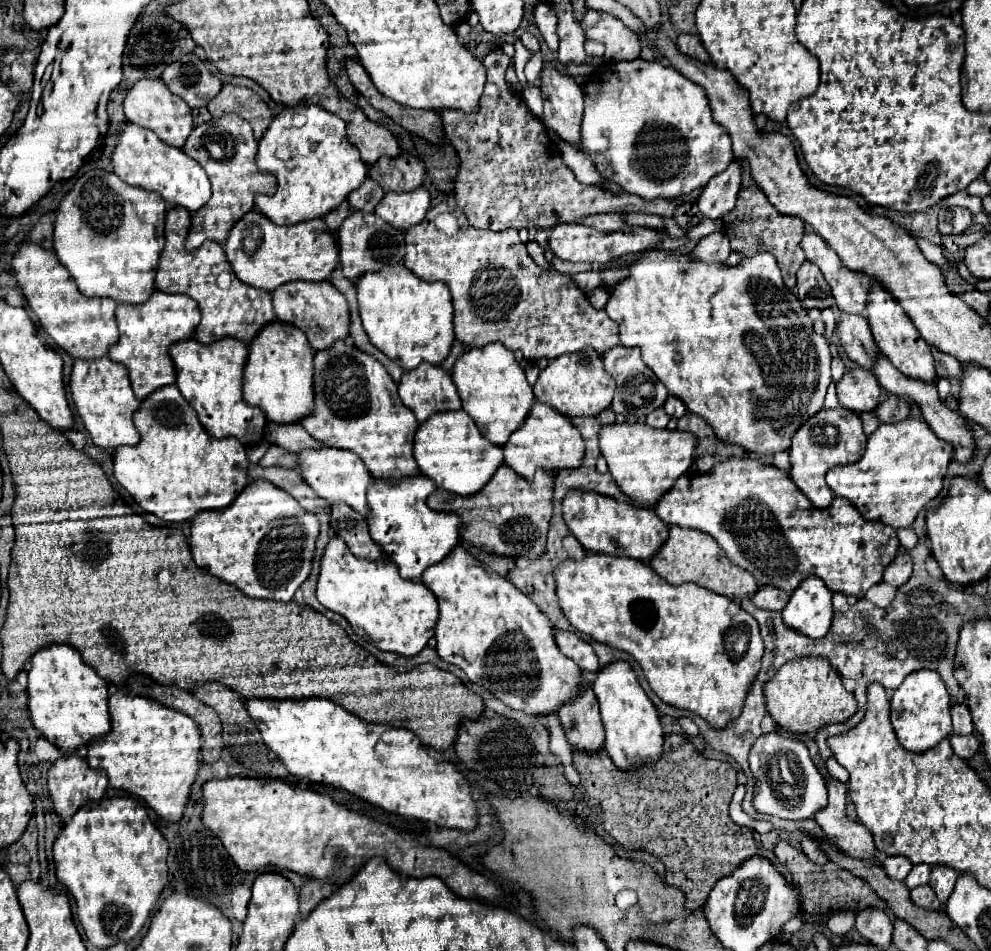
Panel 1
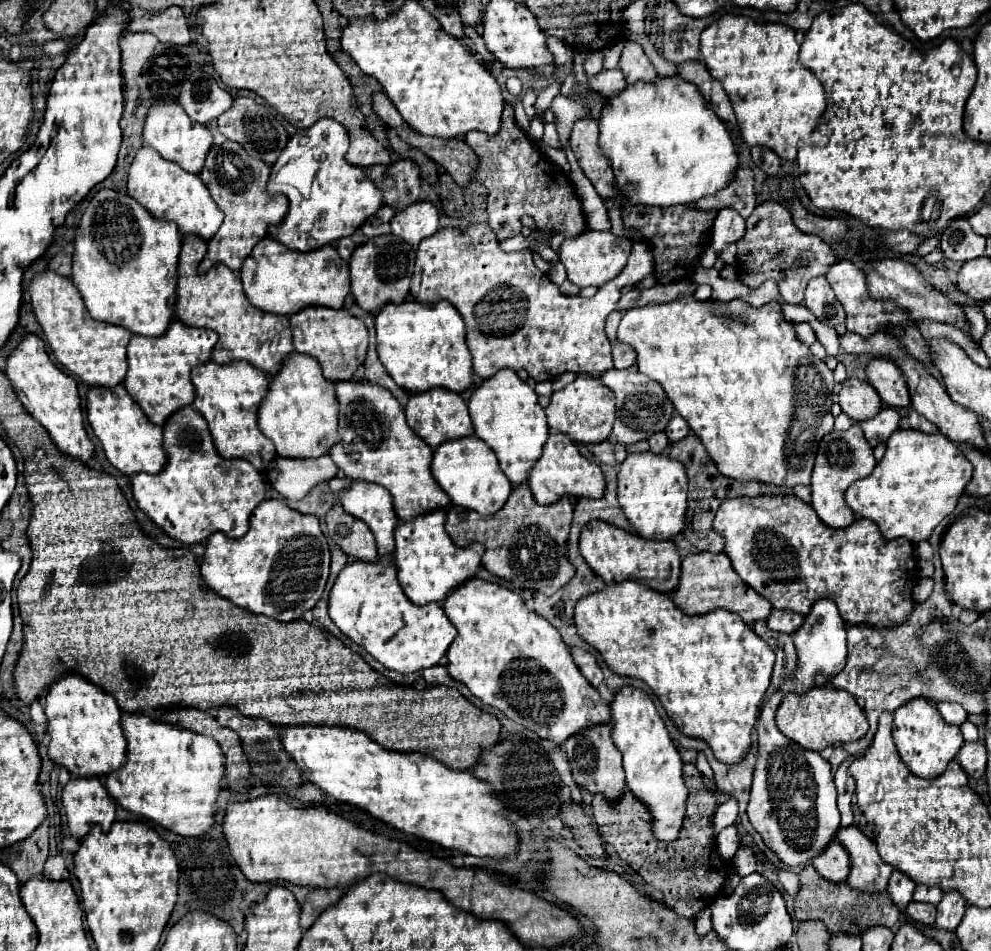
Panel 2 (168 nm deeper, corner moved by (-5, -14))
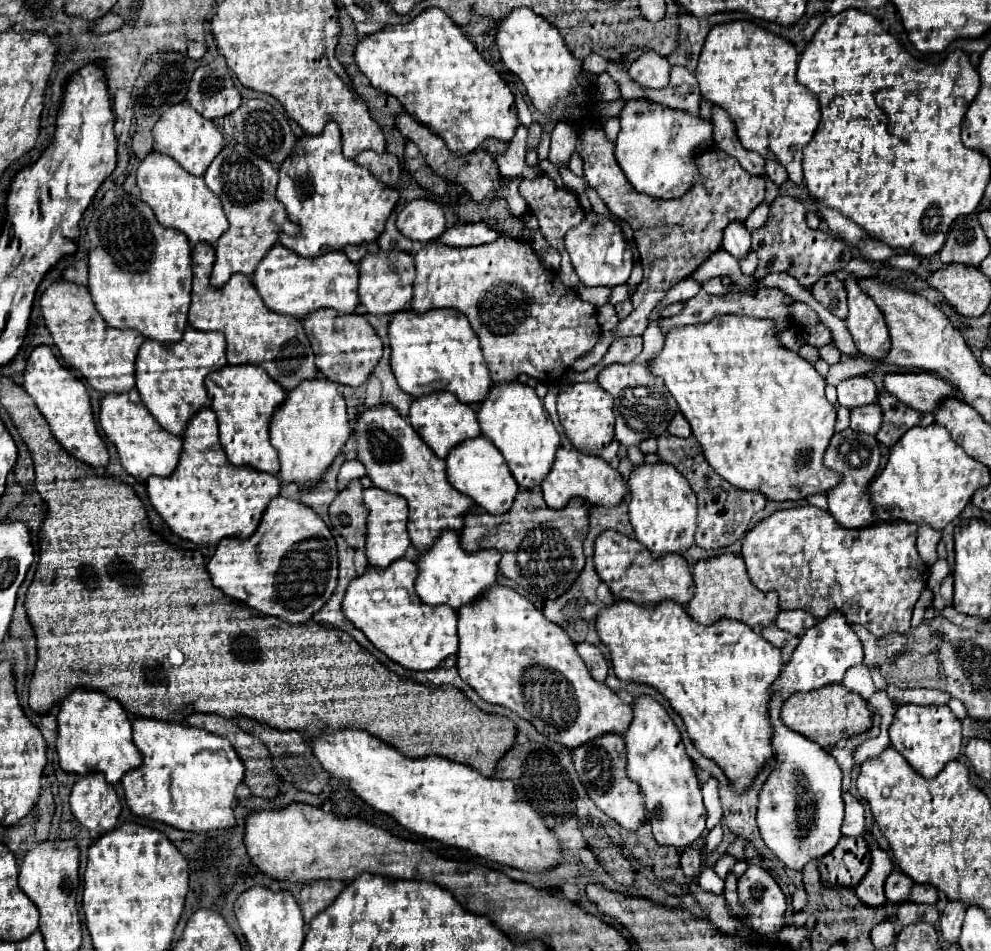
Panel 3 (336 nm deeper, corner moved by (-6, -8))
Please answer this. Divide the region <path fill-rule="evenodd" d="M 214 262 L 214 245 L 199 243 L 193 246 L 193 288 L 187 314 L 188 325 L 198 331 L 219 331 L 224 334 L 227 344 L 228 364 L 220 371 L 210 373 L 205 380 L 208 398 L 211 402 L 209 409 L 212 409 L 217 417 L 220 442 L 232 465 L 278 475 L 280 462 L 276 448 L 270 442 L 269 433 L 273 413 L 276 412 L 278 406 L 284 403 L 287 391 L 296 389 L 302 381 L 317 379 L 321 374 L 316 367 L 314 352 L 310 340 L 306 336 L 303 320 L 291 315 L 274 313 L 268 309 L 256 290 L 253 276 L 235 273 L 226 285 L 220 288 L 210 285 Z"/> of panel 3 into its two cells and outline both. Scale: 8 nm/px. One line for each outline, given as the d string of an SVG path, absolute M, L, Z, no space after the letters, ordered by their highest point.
M199 243L193 246L193 288L187 314L188 325L198 331L219 331L224 334L228 364L256 365L265 369L267 376L272 377L285 391L292 391L302 381L321 376L303 320L268 309L256 290L253 276L235 273L220 288L210 285L214 262L214 245Z
M226 364L220 371L210 373L206 377L205 385L211 402L209 409L212 409L217 417L220 442L230 463L238 467L249 467L261 473L278 475L280 462L276 448L270 442L269 430L273 413L284 403L287 391L272 377L267 376L265 369L256 365Z

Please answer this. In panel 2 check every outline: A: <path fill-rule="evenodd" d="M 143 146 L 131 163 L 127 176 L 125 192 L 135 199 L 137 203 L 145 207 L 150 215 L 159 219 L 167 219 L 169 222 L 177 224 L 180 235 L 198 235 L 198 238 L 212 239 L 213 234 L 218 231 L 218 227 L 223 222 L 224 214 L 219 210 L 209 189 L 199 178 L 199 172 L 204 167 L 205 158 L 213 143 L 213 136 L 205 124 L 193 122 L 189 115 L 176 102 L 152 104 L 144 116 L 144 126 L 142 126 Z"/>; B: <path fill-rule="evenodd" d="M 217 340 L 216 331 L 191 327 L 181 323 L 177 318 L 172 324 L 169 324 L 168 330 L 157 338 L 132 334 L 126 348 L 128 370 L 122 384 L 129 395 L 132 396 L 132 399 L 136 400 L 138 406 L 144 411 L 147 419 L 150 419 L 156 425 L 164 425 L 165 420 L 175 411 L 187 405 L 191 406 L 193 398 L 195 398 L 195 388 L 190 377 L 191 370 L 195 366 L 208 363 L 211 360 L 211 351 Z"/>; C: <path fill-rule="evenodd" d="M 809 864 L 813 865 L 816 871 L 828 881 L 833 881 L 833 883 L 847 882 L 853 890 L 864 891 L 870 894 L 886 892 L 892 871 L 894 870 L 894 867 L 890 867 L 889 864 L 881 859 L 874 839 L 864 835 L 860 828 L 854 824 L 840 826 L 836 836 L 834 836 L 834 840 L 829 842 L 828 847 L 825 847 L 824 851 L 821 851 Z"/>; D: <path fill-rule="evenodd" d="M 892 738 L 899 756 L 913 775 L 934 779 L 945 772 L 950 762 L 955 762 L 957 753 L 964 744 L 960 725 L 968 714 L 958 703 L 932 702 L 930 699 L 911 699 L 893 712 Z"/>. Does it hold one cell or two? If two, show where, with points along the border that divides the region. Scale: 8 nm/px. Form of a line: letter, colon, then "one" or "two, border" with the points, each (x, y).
A: two, border (143, 145), (150, 146), (160, 156), (176, 162), (189, 172), (197, 174)
B: one
C: two, border (833, 840), (836, 840), (844, 848), (848, 857), (849, 866), (846, 881)
D: two, border (936, 702), (936, 708), (941, 717), (946, 722), (958, 726)

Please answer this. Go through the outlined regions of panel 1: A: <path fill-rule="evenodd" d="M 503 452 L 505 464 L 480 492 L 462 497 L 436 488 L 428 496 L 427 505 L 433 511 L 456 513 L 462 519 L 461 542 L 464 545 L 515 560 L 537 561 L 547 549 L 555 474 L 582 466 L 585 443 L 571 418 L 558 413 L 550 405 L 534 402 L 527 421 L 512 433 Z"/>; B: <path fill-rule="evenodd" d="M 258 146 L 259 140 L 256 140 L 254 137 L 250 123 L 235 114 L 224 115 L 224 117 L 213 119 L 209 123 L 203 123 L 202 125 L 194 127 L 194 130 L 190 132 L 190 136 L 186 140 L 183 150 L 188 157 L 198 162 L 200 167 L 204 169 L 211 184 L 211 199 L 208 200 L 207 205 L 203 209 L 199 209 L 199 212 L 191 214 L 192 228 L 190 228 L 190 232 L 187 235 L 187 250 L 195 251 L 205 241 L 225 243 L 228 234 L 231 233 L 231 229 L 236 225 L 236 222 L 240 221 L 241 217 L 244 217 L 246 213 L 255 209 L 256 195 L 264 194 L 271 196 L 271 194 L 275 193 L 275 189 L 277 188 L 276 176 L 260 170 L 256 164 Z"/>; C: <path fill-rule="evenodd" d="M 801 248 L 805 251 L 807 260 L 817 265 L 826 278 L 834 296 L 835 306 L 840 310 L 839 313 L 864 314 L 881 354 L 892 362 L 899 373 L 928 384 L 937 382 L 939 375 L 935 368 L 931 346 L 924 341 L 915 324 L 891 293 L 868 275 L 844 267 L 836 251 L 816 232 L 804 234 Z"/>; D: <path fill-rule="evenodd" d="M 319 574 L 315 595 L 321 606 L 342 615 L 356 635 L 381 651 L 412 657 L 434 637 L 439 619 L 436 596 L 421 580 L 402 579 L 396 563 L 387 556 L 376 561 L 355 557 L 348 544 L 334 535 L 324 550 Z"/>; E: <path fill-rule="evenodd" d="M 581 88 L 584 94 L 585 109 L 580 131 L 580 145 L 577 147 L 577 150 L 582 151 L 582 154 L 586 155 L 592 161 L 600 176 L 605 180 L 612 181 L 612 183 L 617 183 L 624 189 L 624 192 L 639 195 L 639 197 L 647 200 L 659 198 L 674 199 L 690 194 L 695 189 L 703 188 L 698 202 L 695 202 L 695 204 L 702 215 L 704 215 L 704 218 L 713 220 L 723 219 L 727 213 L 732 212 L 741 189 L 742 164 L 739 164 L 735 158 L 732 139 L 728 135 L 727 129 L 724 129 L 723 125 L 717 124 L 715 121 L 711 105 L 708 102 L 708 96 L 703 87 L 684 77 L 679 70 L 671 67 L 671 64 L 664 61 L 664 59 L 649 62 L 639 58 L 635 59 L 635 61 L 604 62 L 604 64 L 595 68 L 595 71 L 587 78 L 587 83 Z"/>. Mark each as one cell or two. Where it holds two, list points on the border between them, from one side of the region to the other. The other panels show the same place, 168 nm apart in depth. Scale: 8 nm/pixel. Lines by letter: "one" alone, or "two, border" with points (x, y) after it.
A: two, border (505, 464), (529, 481), (533, 478), (538, 468), (555, 473)
B: one
C: two, border (873, 280), (870, 283), (870, 290), (863, 313)
D: one
E: two, border (735, 159), (718, 172), (702, 187)

